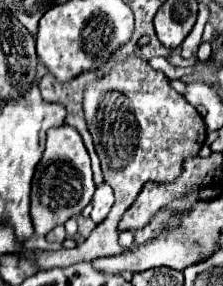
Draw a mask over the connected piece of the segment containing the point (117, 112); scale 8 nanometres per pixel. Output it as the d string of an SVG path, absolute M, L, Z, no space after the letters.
M129 56L125 62L117 64L109 76L87 86L83 108L95 150L101 158L105 182L115 192L115 204L109 216L95 226L91 236L71 250L61 248L51 252L23 248L17 252L17 256L31 260L41 270L127 252L127 248L117 242L117 218L123 216L125 204L133 204L145 182L173 182L183 172L185 160L197 156L207 138L207 128L199 112L183 94L171 88L171 80L163 72L153 70L137 56Z

